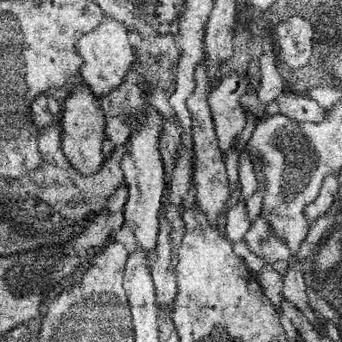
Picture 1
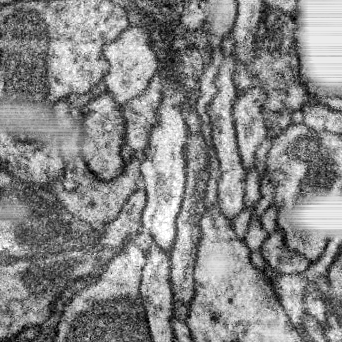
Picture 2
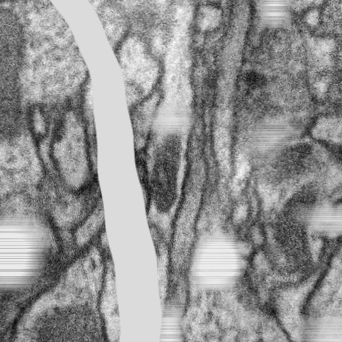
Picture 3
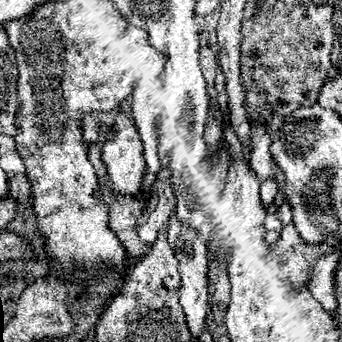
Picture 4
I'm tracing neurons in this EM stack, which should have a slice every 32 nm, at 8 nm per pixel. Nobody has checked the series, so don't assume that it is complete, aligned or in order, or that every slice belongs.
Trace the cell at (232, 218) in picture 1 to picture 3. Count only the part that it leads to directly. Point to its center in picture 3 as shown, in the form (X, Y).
(245, 248)

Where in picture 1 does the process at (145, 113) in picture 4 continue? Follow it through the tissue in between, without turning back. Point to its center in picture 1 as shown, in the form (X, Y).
(107, 52)

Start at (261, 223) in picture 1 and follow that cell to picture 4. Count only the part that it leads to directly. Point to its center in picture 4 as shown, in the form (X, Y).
(291, 257)

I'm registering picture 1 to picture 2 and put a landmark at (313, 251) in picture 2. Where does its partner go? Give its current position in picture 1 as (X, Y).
(294, 241)

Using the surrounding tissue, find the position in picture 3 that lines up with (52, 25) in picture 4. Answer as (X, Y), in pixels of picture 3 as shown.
(9, 17)

